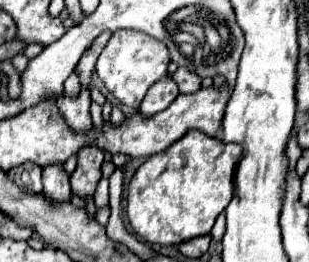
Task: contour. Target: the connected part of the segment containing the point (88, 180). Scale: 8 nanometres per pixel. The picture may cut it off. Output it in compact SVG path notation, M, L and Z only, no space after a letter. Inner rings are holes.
M83 145L77 157L77 169L71 175L71 191L81 197L87 197L93 195L97 181L101 179L103 151L99 151L97 145Z

